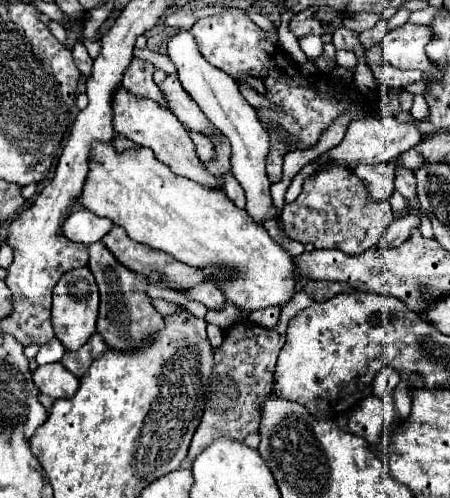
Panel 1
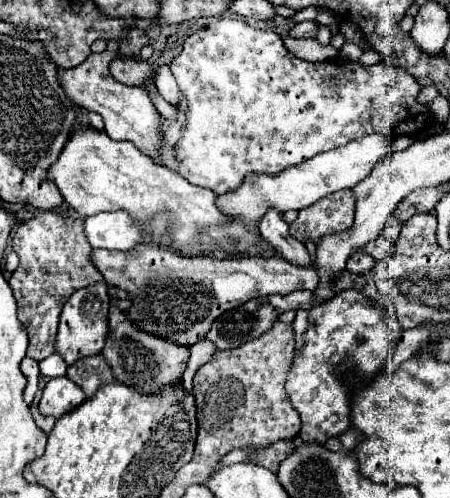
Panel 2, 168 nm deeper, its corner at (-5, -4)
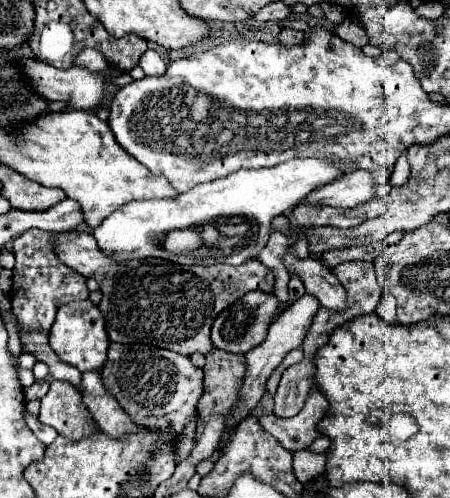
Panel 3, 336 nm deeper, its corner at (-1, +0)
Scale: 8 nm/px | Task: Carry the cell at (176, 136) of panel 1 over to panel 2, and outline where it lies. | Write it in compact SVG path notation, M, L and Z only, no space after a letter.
M108 41L108 49L104 53L92 53L82 65L74 69L58 69L58 83L74 105L102 115L108 137L116 141L132 141L142 153L152 157L154 153L158 153L158 147L162 143L160 133L162 117L156 111L144 87L126 87L110 75L108 65L116 55L118 55L118 43Z

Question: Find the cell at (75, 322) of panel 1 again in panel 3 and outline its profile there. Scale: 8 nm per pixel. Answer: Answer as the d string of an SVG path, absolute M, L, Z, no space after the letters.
M86 299L86 301L66 303L58 309L56 321L50 329L50 347L60 357L60 361L64 361L80 371L102 369L106 363L108 345L110 345L110 341L108 341L106 327L102 321L102 311L98 309L96 303Z

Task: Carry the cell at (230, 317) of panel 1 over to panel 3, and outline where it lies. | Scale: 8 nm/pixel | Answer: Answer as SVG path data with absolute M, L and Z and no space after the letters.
M250 291L230 307L226 307L212 325L212 345L216 349L224 349L230 353L246 353L260 345L266 337L268 325L272 323L272 317L280 311L280 301L272 293L264 291Z

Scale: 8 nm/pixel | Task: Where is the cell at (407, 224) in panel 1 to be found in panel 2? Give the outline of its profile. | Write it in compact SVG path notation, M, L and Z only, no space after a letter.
M382 233L376 241L368 243L364 249L364 253L368 253L370 257L374 257L374 261L380 261L380 259L386 259L390 257L390 253L394 253L394 245L388 241L388 237Z

